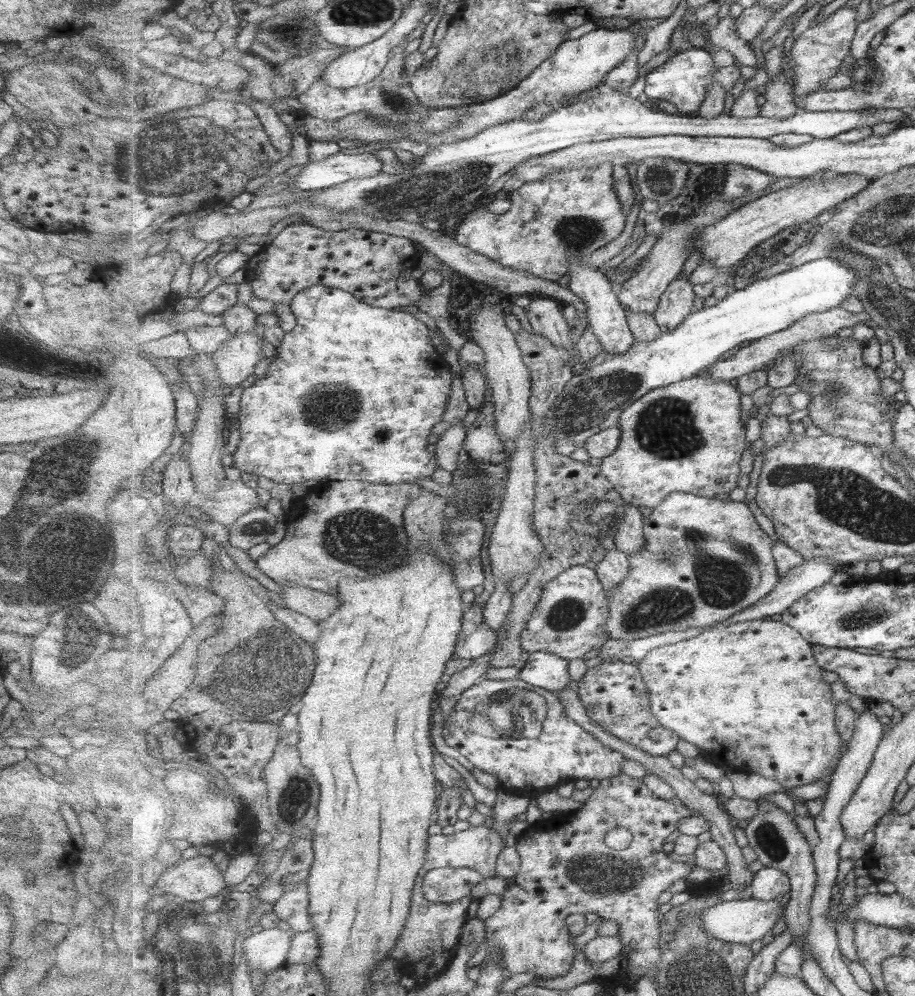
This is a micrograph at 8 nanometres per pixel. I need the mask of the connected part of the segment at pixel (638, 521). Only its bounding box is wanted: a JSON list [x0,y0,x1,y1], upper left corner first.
[612,502,646,556]

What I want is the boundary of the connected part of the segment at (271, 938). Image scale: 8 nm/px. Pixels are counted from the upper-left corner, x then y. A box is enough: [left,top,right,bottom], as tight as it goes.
[242,928,296,974]

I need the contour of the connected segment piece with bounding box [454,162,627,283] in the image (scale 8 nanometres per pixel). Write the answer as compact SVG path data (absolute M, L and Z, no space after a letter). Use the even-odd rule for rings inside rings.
M603 163L599 167L569 169L553 173L545 179L523 184L510 195L512 205L504 214L493 214L483 205L459 219L456 235L459 244L472 248L475 252L488 256L496 262L514 270L521 270L538 278L552 282L565 282L571 273L572 256L589 256L605 244L619 238L625 230L627 214L620 197L613 188L614 165Z

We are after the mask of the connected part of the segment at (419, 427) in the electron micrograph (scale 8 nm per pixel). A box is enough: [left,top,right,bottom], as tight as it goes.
[232,285,453,484]

